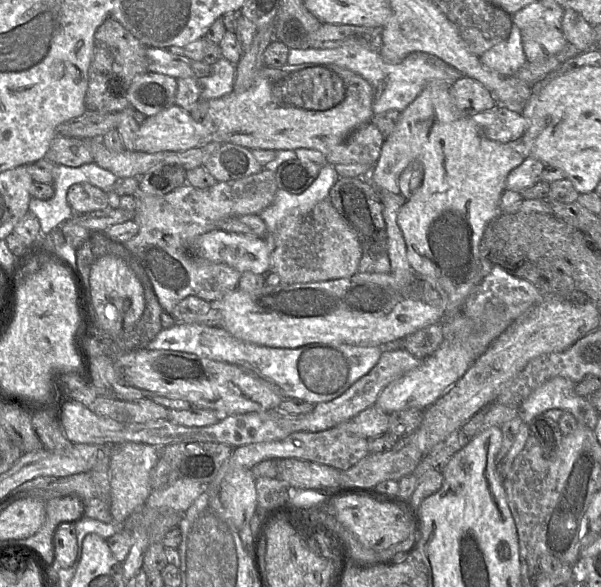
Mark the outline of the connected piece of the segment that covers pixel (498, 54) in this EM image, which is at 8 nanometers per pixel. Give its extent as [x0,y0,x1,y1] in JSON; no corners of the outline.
[480,23,527,76]

